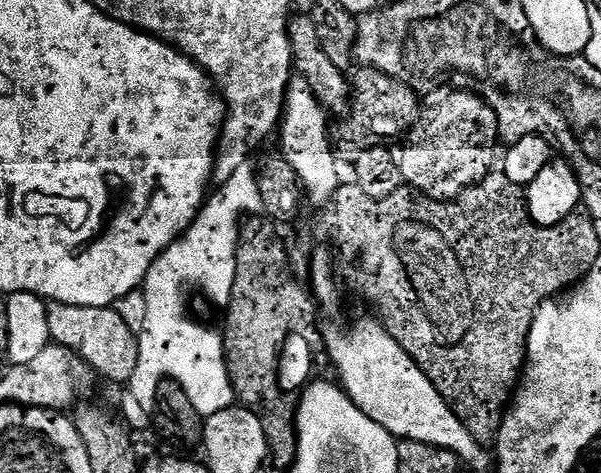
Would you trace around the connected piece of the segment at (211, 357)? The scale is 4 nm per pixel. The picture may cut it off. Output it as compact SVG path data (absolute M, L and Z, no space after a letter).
M250 163L237 168L233 176L218 187L219 191L206 199L186 233L163 250L146 273L141 287L146 303L145 326L138 335L138 364L129 383L134 400L143 410L155 410L156 388L165 379L180 383L191 394L204 418L220 411L221 406L229 402L219 342L213 334L203 332L194 322L188 321L183 313L181 288L185 288L187 282L199 284L215 300L227 300L243 217L257 216L263 211L256 180L256 171Z

